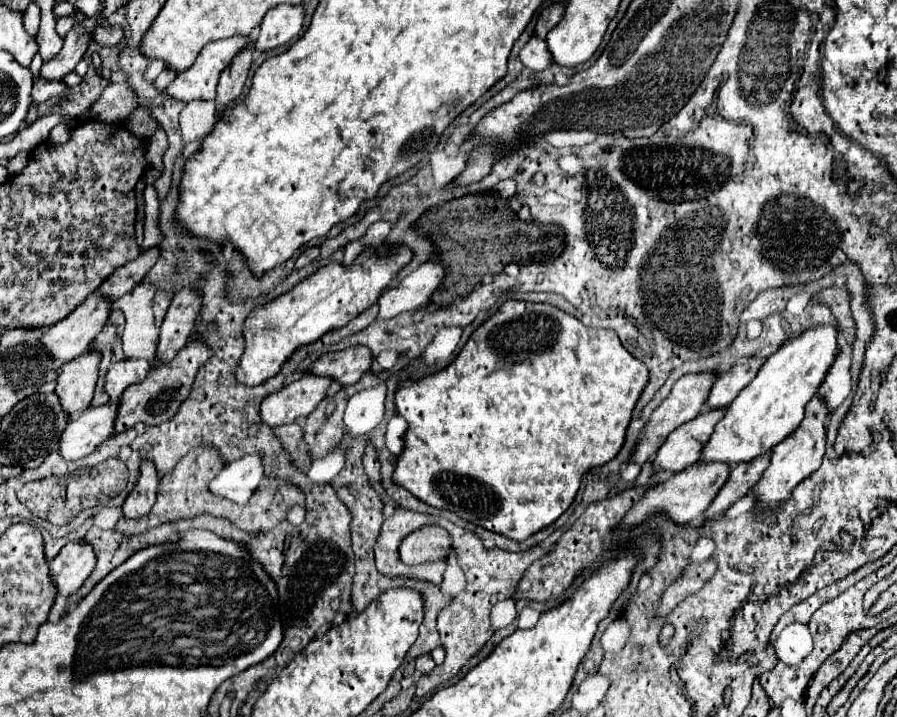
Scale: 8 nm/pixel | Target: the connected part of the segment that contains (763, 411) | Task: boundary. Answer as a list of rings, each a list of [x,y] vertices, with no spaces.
[[[821,325],[785,341],[763,363],[757,377],[727,407],[723,419],[715,425],[713,435],[701,449],[699,463],[719,461],[729,467],[749,463],[789,437],[801,423],[807,401],[817,393],[825,373],[837,357],[837,335],[837,327]]]

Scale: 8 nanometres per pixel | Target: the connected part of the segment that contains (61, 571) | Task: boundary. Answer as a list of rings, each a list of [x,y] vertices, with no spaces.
[[[69,541],[59,555],[49,563],[49,579],[57,587],[57,595],[73,595],[89,573],[95,569],[95,553],[91,545]]]

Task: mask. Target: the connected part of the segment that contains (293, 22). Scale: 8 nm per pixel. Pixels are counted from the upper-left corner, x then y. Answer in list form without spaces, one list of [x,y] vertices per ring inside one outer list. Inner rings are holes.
[[[277,5],[277,9],[269,9],[269,13],[265,15],[265,19],[261,21],[261,27],[259,27],[259,37],[255,41],[255,49],[257,51],[271,51],[279,45],[285,45],[289,43],[293,37],[297,37],[297,33],[301,31],[303,27],[303,17],[305,17],[305,11],[303,11],[303,5]]]

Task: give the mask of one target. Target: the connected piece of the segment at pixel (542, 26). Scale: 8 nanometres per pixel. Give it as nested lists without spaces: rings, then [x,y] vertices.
[[[553,3],[547,9],[543,9],[537,19],[537,25],[535,25],[535,35],[545,39],[545,33],[549,33],[549,29],[553,25],[557,25],[557,21],[563,17],[563,11],[565,11],[563,3]]]

